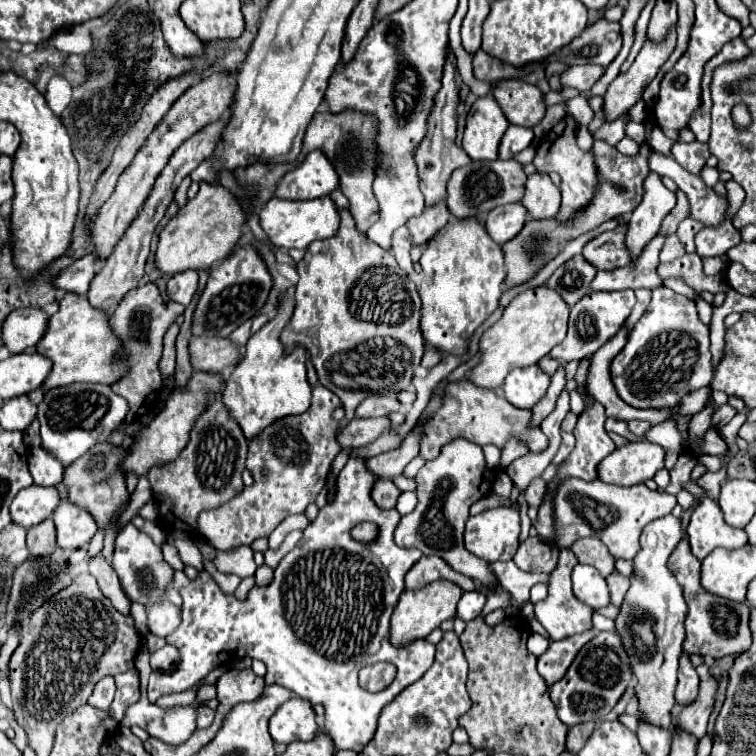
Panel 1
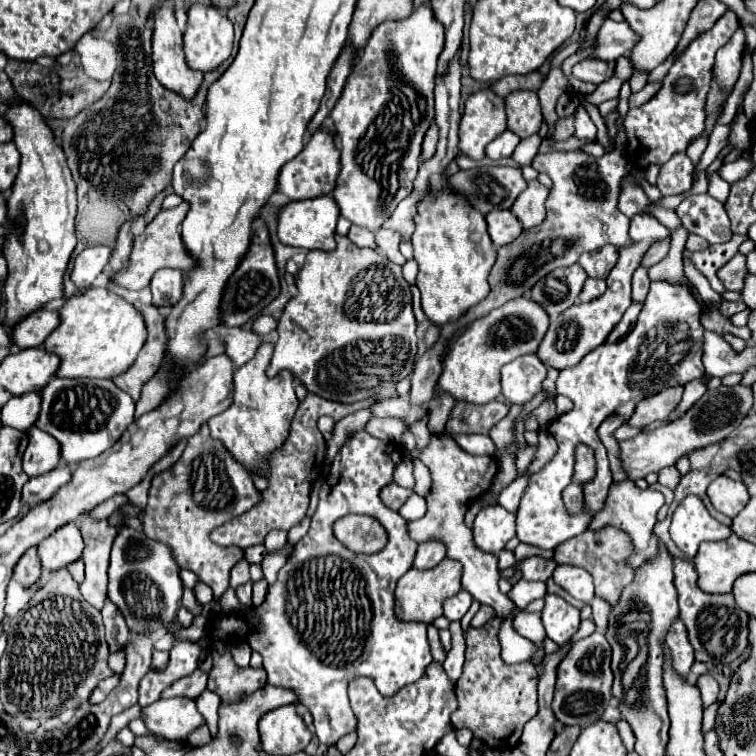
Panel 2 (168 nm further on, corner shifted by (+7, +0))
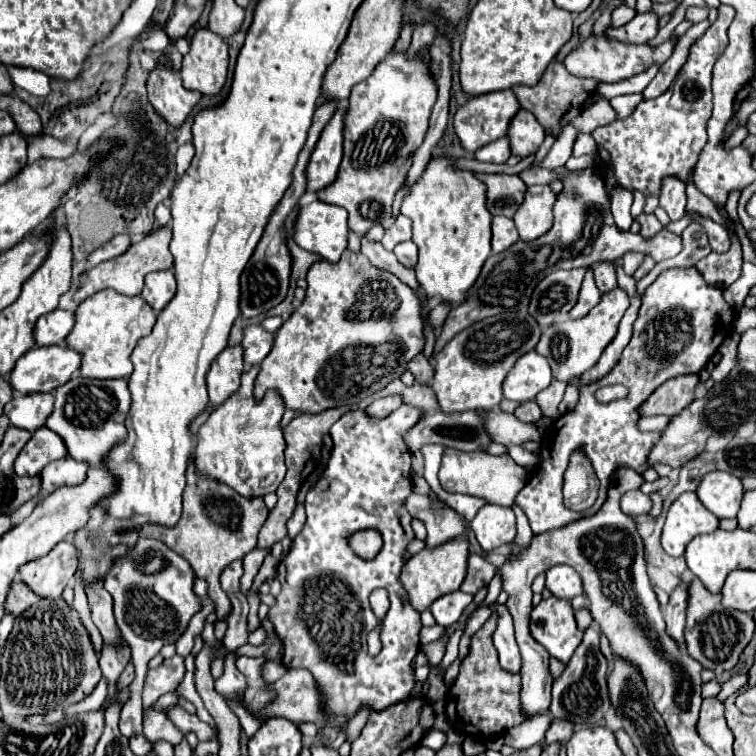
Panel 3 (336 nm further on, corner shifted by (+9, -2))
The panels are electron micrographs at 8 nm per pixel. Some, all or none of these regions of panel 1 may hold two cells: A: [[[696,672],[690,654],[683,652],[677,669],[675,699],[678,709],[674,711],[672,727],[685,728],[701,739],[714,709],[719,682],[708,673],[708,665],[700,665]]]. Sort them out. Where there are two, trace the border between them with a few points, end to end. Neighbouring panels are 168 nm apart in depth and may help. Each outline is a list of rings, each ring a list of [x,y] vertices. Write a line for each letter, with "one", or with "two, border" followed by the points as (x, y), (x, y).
A: two, border (698, 673), (698, 689), (693, 701), (688, 705), (678, 707)

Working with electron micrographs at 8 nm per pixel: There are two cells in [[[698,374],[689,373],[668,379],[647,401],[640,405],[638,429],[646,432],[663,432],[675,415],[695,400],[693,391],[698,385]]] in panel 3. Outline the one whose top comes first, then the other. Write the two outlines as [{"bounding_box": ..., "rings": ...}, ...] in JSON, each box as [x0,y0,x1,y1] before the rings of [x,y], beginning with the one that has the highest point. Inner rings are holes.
[{"bounding_box":[640,373,700,417],"rings":[[[693,373],[668,379],[647,398],[647,401],[640,405],[640,416],[663,415],[675,417],[695,400],[693,391],[700,382],[699,379],[699,375]]]},{"bounding_box":[638,415,672,432],"rings":[[[663,415],[640,416],[638,429],[646,432],[663,432],[667,425],[669,425],[671,419],[672,417]]]}]

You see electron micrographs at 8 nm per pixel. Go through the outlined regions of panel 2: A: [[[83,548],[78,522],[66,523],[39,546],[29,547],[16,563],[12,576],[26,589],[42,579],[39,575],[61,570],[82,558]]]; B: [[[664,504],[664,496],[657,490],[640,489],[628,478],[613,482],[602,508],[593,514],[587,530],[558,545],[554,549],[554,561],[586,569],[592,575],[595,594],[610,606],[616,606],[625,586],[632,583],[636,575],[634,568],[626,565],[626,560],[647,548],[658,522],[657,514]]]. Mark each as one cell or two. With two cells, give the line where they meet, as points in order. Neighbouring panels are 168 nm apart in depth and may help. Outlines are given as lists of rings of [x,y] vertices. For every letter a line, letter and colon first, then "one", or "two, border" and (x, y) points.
A: two, border (37, 546), (37, 557), (41, 563), (43, 573)
B: two, border (587, 530), (595, 531), (605, 526), (619, 528), (629, 538), (632, 553)

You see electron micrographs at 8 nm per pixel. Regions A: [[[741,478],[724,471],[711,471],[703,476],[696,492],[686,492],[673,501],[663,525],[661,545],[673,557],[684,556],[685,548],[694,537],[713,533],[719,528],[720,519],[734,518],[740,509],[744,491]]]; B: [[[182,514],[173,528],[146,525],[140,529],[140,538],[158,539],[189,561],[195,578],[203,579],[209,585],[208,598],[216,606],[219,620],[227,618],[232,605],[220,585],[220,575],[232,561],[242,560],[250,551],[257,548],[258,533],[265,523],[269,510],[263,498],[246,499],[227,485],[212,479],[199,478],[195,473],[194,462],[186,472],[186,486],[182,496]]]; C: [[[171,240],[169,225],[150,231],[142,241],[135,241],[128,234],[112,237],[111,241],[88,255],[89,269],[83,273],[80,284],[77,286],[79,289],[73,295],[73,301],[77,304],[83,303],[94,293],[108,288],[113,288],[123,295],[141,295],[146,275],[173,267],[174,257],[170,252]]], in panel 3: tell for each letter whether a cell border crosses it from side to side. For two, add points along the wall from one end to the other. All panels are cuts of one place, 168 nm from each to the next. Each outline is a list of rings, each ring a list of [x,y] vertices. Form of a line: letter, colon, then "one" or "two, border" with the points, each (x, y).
A: two, border (696, 492), (698, 499), (719, 520)
B: one
C: two, border (135, 241), (120, 255), (89, 268)

